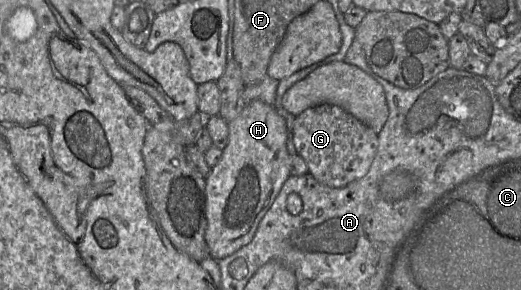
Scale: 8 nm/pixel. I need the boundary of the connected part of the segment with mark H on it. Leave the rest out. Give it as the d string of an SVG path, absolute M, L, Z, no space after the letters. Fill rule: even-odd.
M260 100L246 103L241 113L228 123L228 129L228 143L222 150L222 158L211 168L205 179L207 219L205 241L211 258L217 261L232 255L252 241L260 221L285 181L291 176L290 154L287 149L288 130L284 118L277 113L274 105L268 105Z

